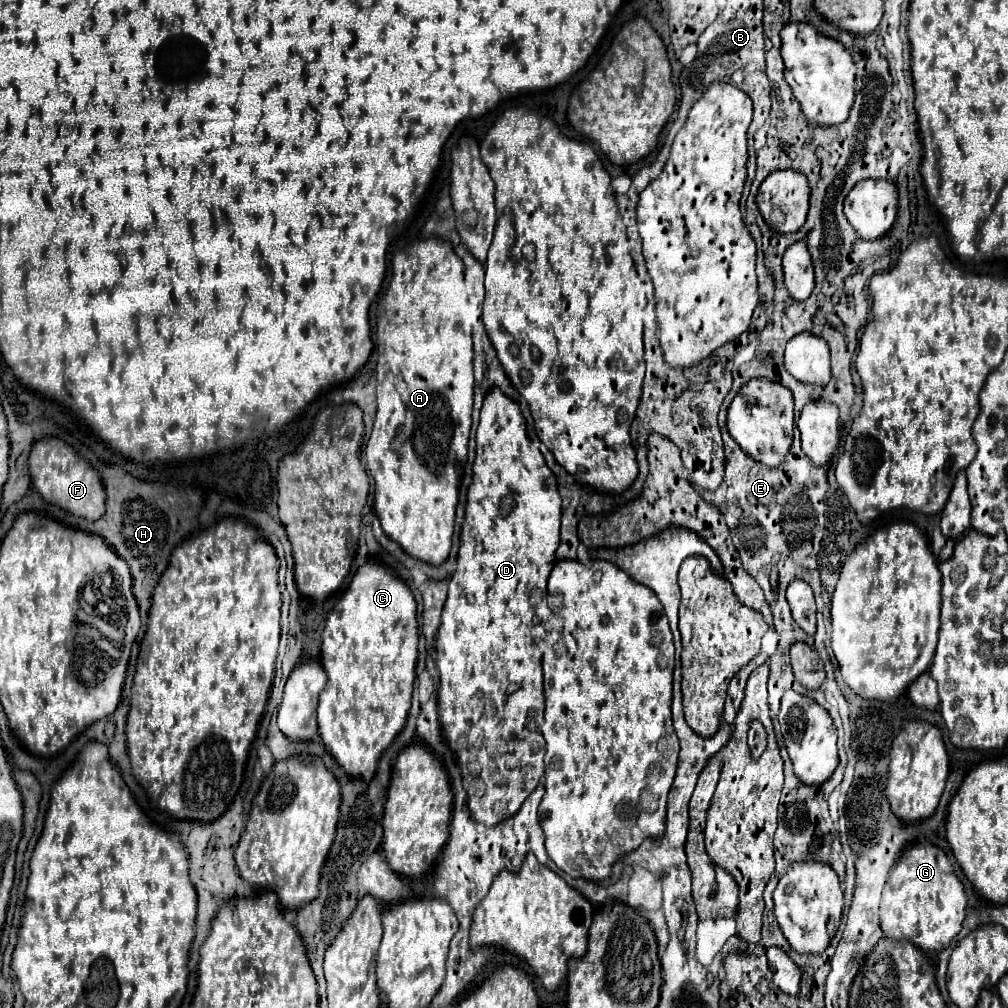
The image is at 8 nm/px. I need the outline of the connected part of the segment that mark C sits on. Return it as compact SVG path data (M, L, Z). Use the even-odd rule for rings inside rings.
M367 562L331 610L321 646L327 686L319 696L319 734L325 748L353 776L371 780L383 750L403 730L417 664L417 604L409 586L381 564Z

